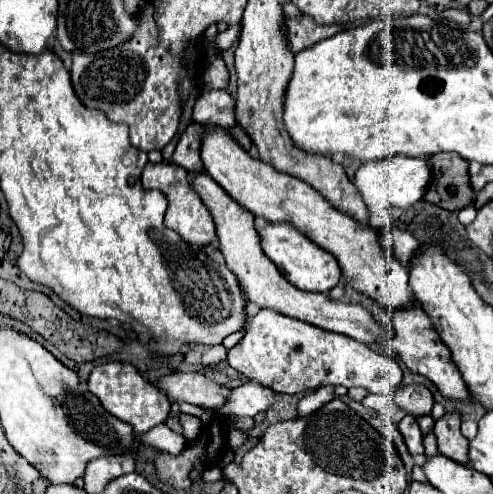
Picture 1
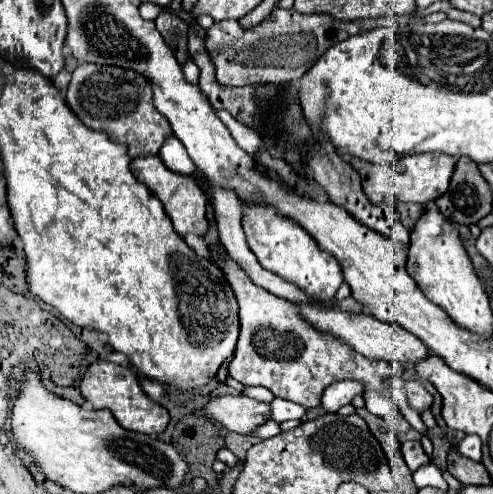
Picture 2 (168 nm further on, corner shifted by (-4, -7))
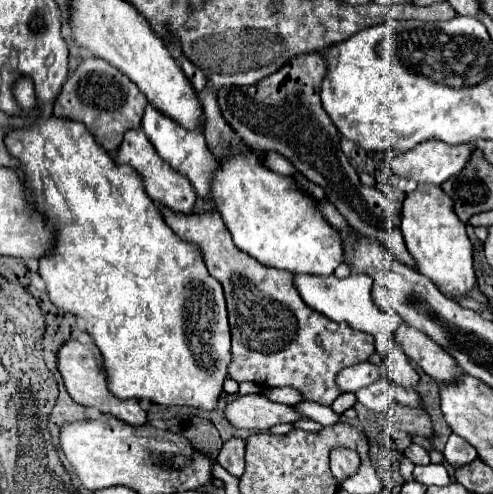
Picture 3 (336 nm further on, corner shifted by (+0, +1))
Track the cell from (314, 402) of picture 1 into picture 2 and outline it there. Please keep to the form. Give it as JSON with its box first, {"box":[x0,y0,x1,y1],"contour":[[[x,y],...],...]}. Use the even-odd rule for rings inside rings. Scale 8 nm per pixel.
{"box":[322,380,364,412],"contour":[[[344,380],[344,382],[334,382],[330,384],[324,394],[322,394],[322,406],[328,412],[338,412],[344,404],[350,404],[354,396],[364,392],[364,384],[354,382],[354,380]]]}

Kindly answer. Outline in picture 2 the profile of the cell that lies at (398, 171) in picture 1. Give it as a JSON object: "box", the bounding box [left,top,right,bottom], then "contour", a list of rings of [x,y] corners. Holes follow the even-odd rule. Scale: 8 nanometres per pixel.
{"box":[372,152,456,204],"contour":[[[430,152],[430,154],[412,154],[400,158],[396,164],[382,166],[376,172],[376,178],[372,182],[374,190],[384,194],[384,196],[398,196],[402,202],[416,202],[416,204],[426,204],[430,200],[436,200],[448,190],[452,172],[456,166],[456,158],[444,156],[442,152]]]}

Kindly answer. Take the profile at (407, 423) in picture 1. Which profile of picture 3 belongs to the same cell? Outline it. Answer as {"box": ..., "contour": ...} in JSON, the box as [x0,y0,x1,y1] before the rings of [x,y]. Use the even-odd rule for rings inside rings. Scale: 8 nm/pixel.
{"box":[404,444,430,464],"contour":[[[410,444],[410,446],[404,450],[404,454],[406,454],[414,464],[430,464],[428,452],[426,452],[422,446],[418,446],[418,444]]]}

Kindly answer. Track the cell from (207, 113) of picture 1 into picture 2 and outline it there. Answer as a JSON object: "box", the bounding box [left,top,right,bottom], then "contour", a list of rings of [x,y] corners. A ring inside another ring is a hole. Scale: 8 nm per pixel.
{"box":[216,110,260,158],"contour":[[[218,110],[216,114],[218,114],[218,118],[224,122],[224,126],[230,130],[230,134],[232,134],[234,140],[236,140],[236,144],[238,144],[244,152],[248,152],[248,156],[256,158],[258,148],[260,148],[260,136],[258,136],[258,132],[254,132],[252,128],[246,128],[244,124],[232,120],[232,116],[228,116],[228,112],[224,112],[224,110]]]}

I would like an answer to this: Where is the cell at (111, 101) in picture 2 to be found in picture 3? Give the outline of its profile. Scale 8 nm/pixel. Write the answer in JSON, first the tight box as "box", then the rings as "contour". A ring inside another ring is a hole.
{"box":[54,58,148,154],"contour":[[[86,58],[78,64],[74,74],[64,82],[56,102],[54,116],[84,122],[86,128],[96,136],[96,140],[114,154],[122,144],[122,138],[128,130],[142,126],[142,116],[148,100],[138,90],[138,86],[122,74],[118,68],[110,66],[100,58]]]}

